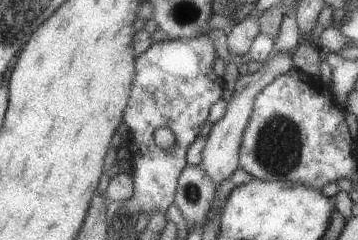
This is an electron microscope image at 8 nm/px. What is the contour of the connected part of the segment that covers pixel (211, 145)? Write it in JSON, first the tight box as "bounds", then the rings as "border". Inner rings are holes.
{"bounds":[199,51,293,185],"border":[[[272,51],[272,57],[267,57],[265,61],[250,70],[242,78],[238,76],[235,83],[232,85],[233,89],[226,95],[225,113],[214,124],[209,131],[208,137],[202,139],[204,148],[201,154],[201,162],[199,166],[206,172],[206,175],[217,185],[222,180],[228,178],[233,171],[239,167],[238,150],[241,144],[241,137],[246,124],[248,123],[253,99],[258,95],[262,88],[269,84],[276,76],[289,72],[293,69],[291,54],[283,54]]]}

